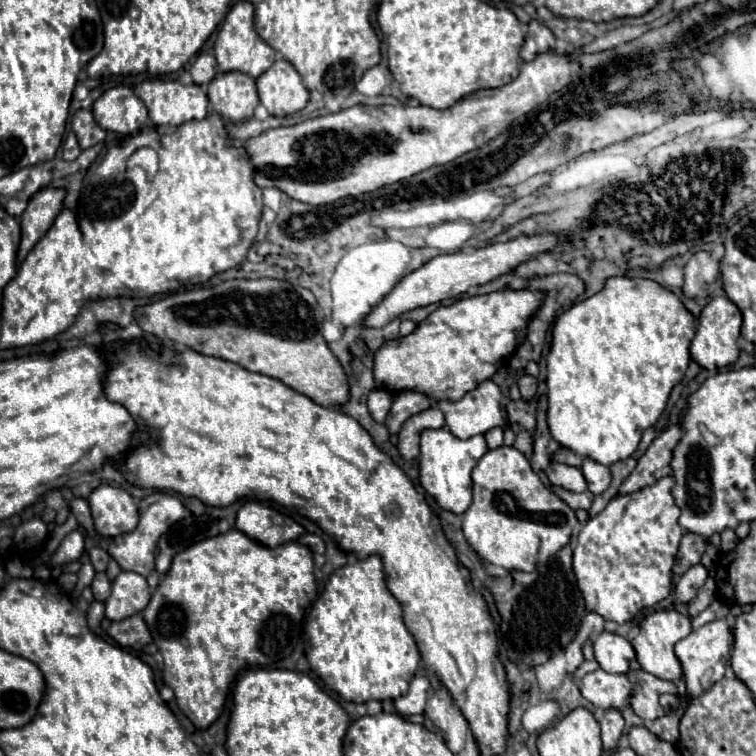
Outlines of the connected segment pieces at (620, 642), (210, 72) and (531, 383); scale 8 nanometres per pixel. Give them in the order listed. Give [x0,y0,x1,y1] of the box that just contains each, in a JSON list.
[[595,631,635,673],[191,55,217,85],[517,375,537,401]]

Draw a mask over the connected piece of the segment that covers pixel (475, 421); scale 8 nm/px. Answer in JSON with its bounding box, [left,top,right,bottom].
[437,381,505,439]

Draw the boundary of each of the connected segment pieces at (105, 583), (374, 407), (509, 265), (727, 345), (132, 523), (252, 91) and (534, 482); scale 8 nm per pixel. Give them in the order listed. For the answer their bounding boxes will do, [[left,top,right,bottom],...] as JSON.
[[91,573,111,601],[367,389,393,423],[363,233,561,327],[691,295,741,371],[89,485,139,537],[207,73,259,123],[463,447,577,571]]

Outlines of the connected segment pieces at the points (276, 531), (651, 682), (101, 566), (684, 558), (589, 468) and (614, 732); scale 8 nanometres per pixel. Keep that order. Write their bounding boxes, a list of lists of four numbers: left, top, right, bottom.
[[235,501,303,547],[627,669,677,719],[87,547,109,571],[675,533,707,575],[581,459,611,495],[599,709,623,751]]

